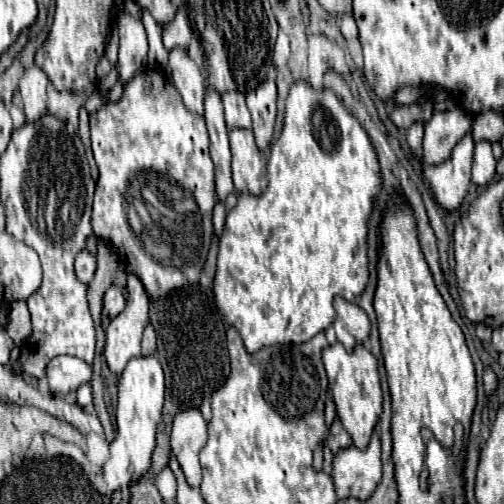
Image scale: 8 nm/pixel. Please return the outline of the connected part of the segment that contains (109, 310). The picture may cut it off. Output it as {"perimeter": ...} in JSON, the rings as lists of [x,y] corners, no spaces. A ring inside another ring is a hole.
{"perimeter":[[[113,284],[113,286],[111,286],[111,288],[104,294],[102,318],[104,329],[106,329],[110,321],[109,318],[112,319],[117,316],[123,311],[125,306],[127,306],[127,300],[125,300],[125,296],[123,296],[123,286]]]}

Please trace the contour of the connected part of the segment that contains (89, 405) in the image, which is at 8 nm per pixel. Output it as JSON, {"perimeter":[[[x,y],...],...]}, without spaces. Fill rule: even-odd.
{"perimeter":[[[85,384],[77,390],[77,402],[79,406],[83,406],[87,412],[93,412],[93,390],[91,384]]]}

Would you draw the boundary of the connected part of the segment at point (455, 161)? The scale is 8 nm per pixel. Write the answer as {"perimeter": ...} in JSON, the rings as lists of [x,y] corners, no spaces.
{"perimeter":[[[469,132],[455,144],[451,156],[443,164],[423,166],[423,176],[433,192],[433,198],[449,212],[457,210],[467,194],[473,168],[473,150],[475,140]]]}

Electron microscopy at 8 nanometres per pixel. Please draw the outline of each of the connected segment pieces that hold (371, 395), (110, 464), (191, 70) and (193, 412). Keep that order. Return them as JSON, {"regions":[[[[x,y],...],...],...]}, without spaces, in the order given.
{"regions":[[[[337,342],[323,350],[323,362],[341,424],[353,438],[353,444],[363,450],[369,444],[373,428],[383,412],[383,392],[381,392],[381,378],[377,370],[377,358],[363,344],[357,344],[353,354],[349,356],[349,352],[345,352],[345,348]]],[[[157,354],[131,358],[119,376],[119,404],[117,404],[117,438],[109,446],[109,458],[103,464],[105,492],[111,494],[117,488],[127,488],[133,478],[149,474],[151,454],[155,448],[155,430],[161,420],[165,398],[165,376]]],[[[171,50],[167,74],[171,76],[175,88],[179,90],[185,108],[193,114],[203,116],[205,112],[203,102],[205,102],[207,86],[205,86],[199,66],[187,56],[185,50]]],[[[185,408],[175,414],[171,430],[171,448],[177,454],[177,460],[183,468],[183,474],[189,486],[199,488],[201,484],[201,466],[199,452],[207,442],[207,422],[203,420],[197,408]]]]}

